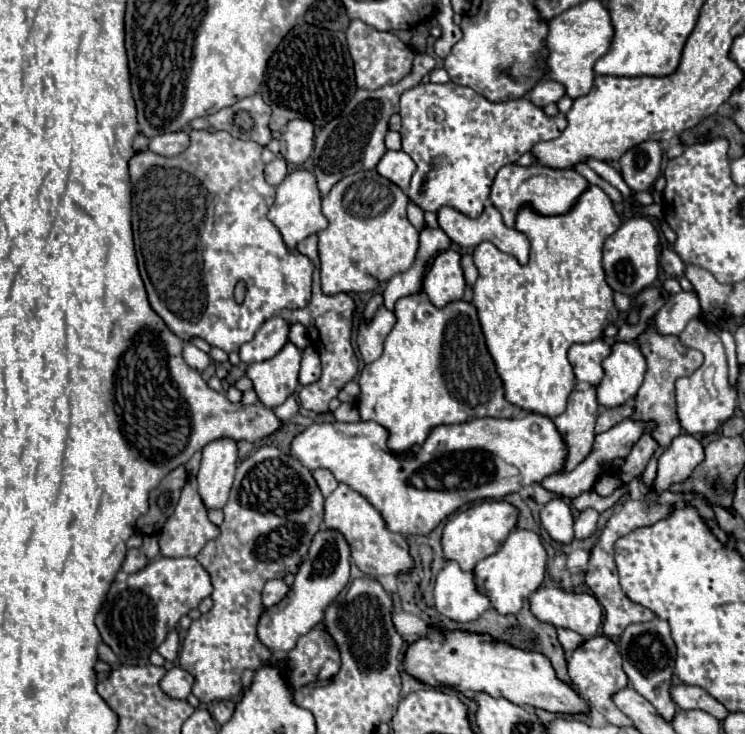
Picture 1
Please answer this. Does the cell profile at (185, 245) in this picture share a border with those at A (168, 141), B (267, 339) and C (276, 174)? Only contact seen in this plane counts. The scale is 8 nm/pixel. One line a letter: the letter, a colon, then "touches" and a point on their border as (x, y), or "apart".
A: touches (172, 155)
B: touches (258, 329)
C: touches (265, 178)

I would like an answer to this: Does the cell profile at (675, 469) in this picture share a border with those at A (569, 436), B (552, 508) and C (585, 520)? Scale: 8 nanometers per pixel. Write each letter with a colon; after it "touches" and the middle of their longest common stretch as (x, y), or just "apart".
A: apart
B: apart
C: apart

